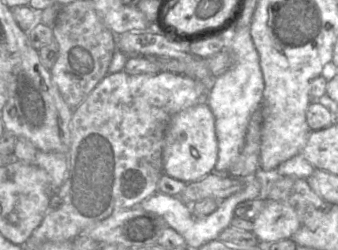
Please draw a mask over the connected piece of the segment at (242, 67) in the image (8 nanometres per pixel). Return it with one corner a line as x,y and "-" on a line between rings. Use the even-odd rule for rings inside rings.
242,16
225,34
227,49
232,56
232,66
218,76
208,93
207,105
215,118
218,158
214,172
227,173
229,166
241,153
251,115
260,109
263,100
264,78
259,55
250,35
250,26
239,26

